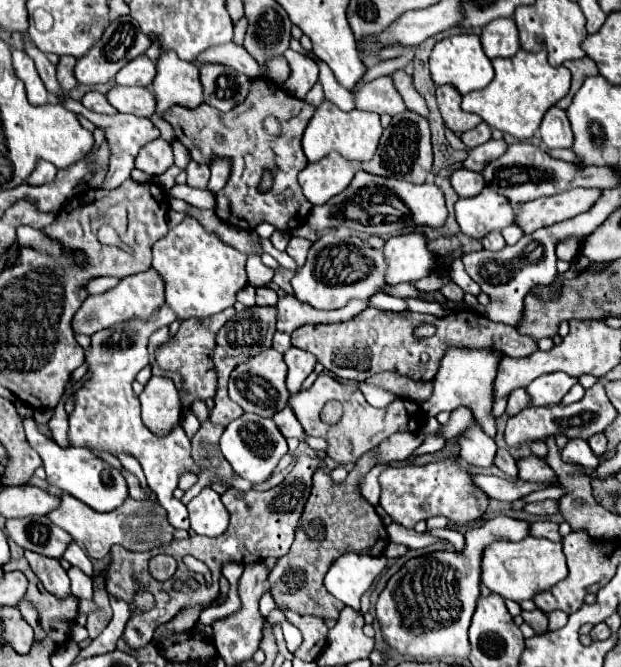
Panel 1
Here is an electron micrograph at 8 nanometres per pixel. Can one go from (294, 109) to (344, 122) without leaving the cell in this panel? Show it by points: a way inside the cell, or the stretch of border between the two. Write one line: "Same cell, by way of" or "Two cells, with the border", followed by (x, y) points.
Two cells, with the border (308, 162), (307, 156), (303, 151), (302, 136), (305, 132), (305, 129), (307, 128), (307, 125), (309, 124), (309, 121), (313, 118), (316, 108)

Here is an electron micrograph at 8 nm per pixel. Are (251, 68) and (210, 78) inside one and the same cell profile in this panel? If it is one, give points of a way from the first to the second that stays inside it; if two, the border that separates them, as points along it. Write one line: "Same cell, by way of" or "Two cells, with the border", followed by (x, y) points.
Two cells, with the border (199, 65), (209, 63), (223, 64), (244, 73), (250, 80)

